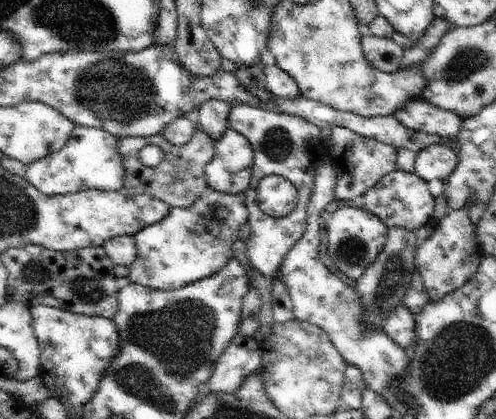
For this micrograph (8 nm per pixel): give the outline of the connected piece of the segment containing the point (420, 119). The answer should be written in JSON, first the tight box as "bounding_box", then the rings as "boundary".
{"bounding_box":[393,99,463,142],"boundary":[[[411,99],[403,105],[403,109],[393,113],[393,117],[403,123],[403,127],[427,135],[437,135],[450,142],[456,141],[462,128],[463,117],[453,111],[435,107],[427,103],[427,99]]]}

